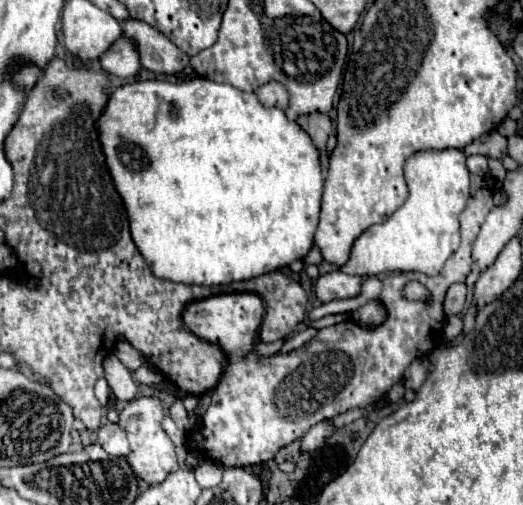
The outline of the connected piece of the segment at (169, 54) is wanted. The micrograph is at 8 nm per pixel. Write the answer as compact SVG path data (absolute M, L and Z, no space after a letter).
M128 18L122 20L120 26L124 36L132 36L132 40L136 40L142 68L158 74L180 74L188 66L190 56L176 48L164 34L160 34L146 22Z

